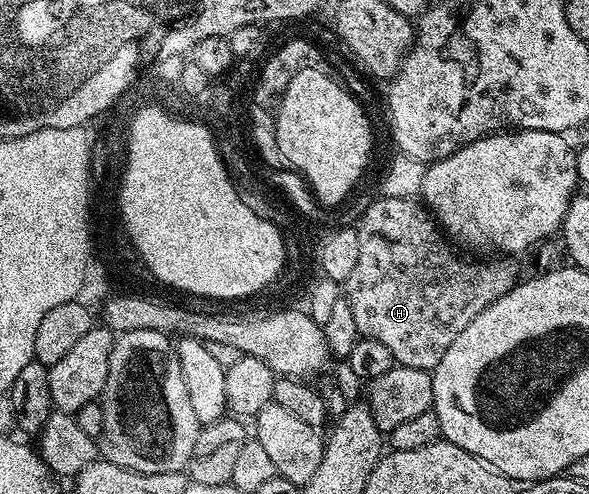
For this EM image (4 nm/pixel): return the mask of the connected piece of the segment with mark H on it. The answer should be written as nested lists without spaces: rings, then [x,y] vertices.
[[[378,198],[364,209],[363,216],[357,222],[361,254],[357,257],[357,269],[353,269],[347,278],[345,298],[353,309],[353,317],[362,338],[382,341],[400,367],[432,372],[441,357],[445,357],[445,349],[457,341],[469,321],[485,313],[493,301],[505,297],[505,293],[509,293],[521,282],[519,267],[511,257],[487,257],[484,263],[462,259],[422,202],[414,198]]]

